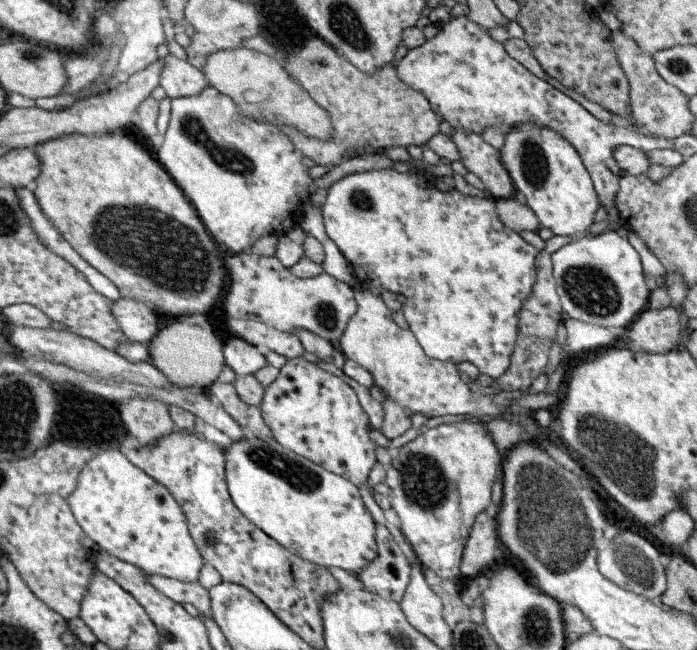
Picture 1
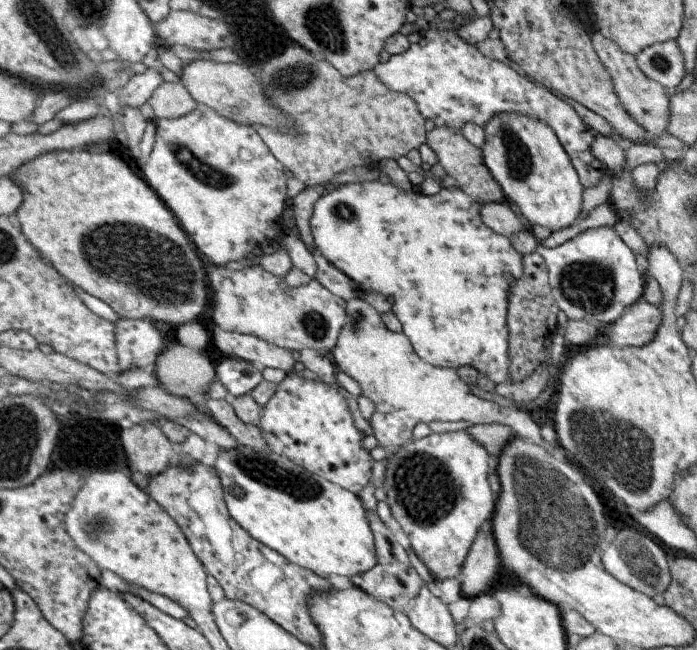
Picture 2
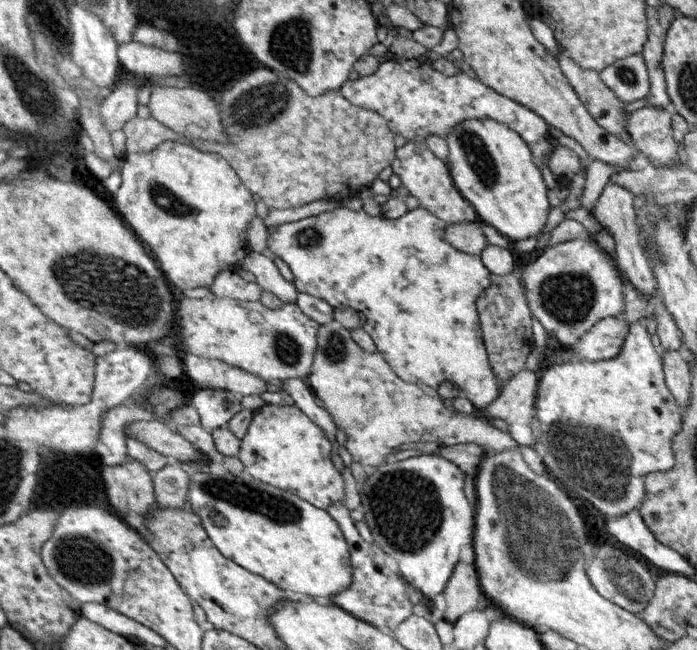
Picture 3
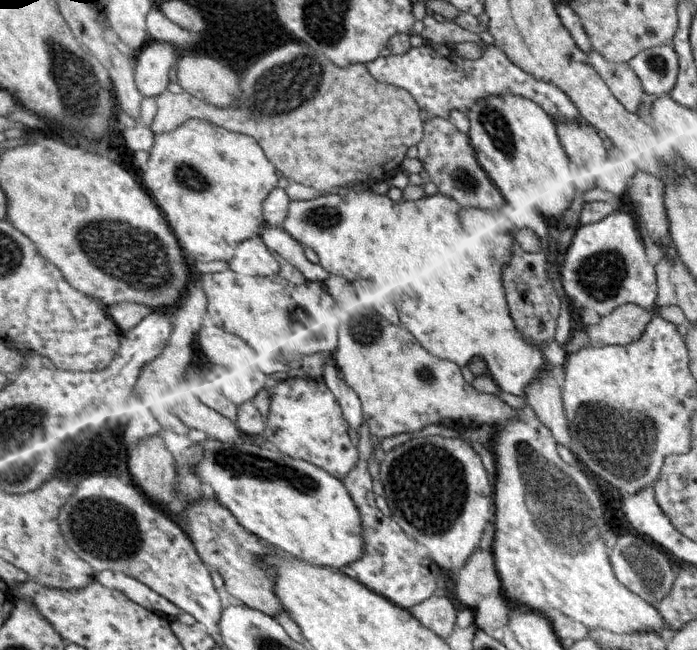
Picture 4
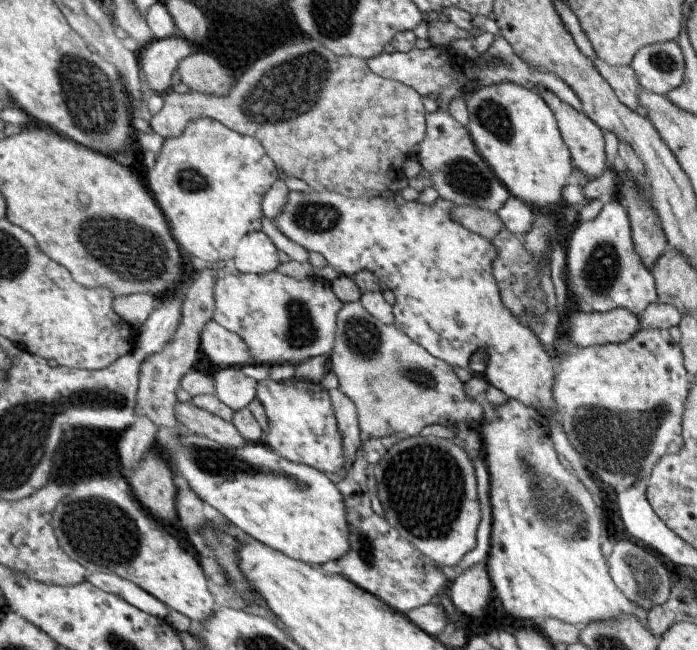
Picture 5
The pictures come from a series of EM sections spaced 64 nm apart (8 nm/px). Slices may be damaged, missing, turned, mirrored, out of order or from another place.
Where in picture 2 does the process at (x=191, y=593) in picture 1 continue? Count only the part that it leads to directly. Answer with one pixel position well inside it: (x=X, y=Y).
(x=111, y=581)

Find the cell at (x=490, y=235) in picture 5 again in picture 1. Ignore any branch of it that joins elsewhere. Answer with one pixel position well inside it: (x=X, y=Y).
(x=521, y=217)

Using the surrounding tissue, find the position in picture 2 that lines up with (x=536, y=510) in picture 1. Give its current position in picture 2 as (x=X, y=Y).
(x=538, y=511)

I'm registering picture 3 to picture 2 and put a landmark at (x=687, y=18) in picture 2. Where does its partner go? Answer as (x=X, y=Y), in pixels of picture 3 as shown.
(x=652, y=30)

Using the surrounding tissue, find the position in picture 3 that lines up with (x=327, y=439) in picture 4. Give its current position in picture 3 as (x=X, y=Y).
(x=303, y=465)

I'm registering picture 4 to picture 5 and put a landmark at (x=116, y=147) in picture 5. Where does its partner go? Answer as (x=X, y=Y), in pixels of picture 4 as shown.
(x=112, y=149)

